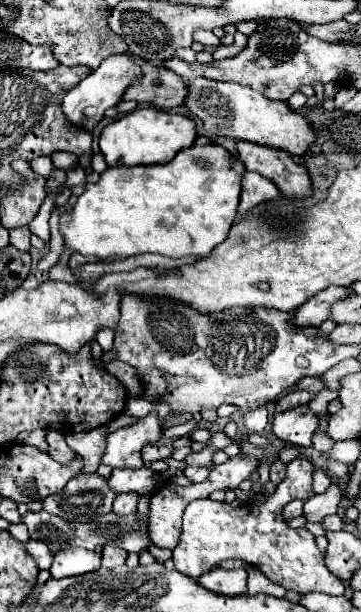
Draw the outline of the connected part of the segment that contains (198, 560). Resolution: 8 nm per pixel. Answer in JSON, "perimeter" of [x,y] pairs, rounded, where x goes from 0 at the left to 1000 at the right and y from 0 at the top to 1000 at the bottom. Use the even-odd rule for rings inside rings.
{"perimeter":[[[823,747],[795,760],[795,779],[767,792],[762,806],[734,815],[734,822],[695,819],[695,825],[673,822],[657,832],[584,815],[546,815],[524,822],[507,838],[501,881],[479,897],[485,930],[546,946],[623,913],[673,913],[734,936],[751,953],[778,956],[795,966],[889,966],[906,972],[950,972],[956,956],[900,926],[900,907],[873,891],[873,877],[850,864],[801,861],[778,842],[801,819],[850,817],[867,809],[861,776],[867,760],[856,750]]]}

